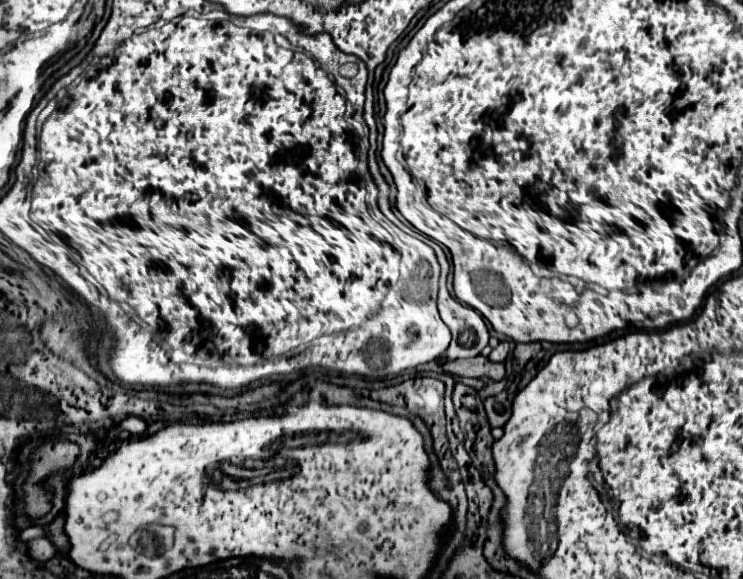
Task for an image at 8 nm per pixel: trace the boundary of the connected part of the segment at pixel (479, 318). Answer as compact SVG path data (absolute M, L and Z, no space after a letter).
M427 237L425 241L427 245L433 247L433 251L437 253L437 259L439 259L439 265L441 265L441 289L439 289L439 313L441 313L441 319L449 325L451 329L451 335L453 335L453 341L447 349L447 359L467 359L467 357L477 357L483 347L489 343L489 329L487 329L487 321L483 321L483 315L477 313L473 307L461 303L455 299L453 291L451 291L451 285L449 285L449 275L451 275L451 263L447 261L447 255L443 253L443 249Z

